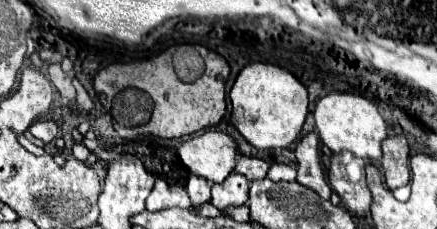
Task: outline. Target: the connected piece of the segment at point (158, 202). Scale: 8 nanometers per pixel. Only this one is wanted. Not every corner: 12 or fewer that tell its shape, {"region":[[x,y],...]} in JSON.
{"region":[[157,180],[147,210],[193,208],[185,188]]}

